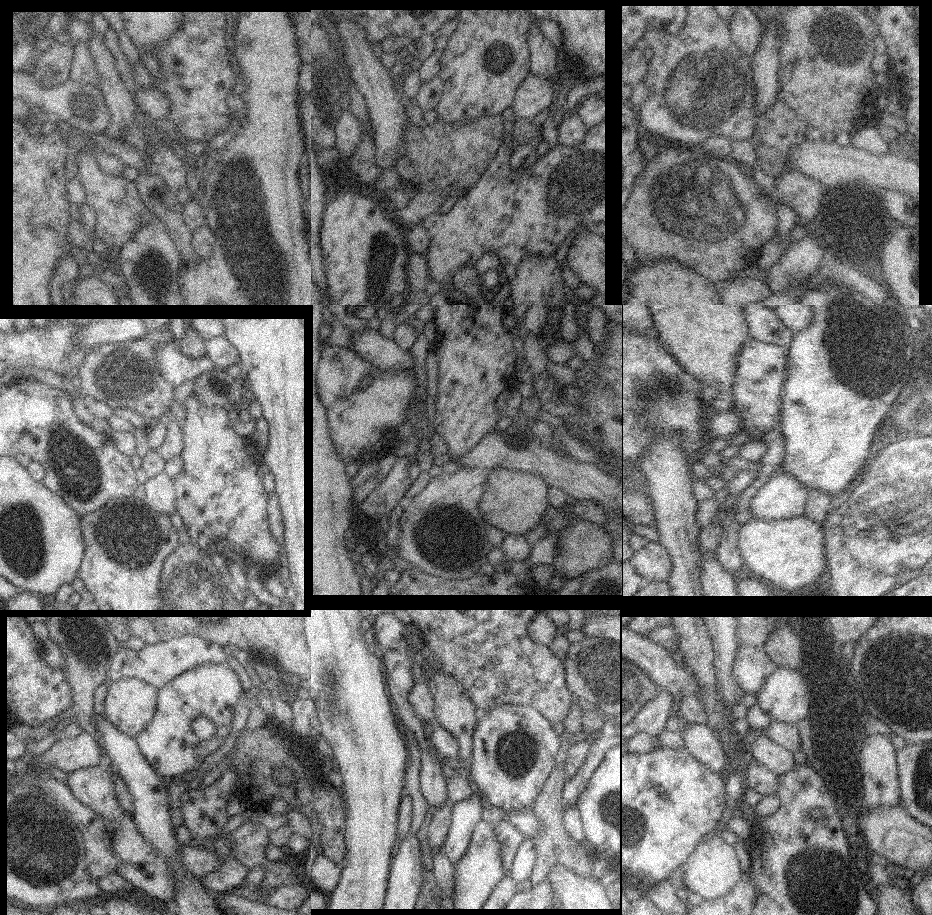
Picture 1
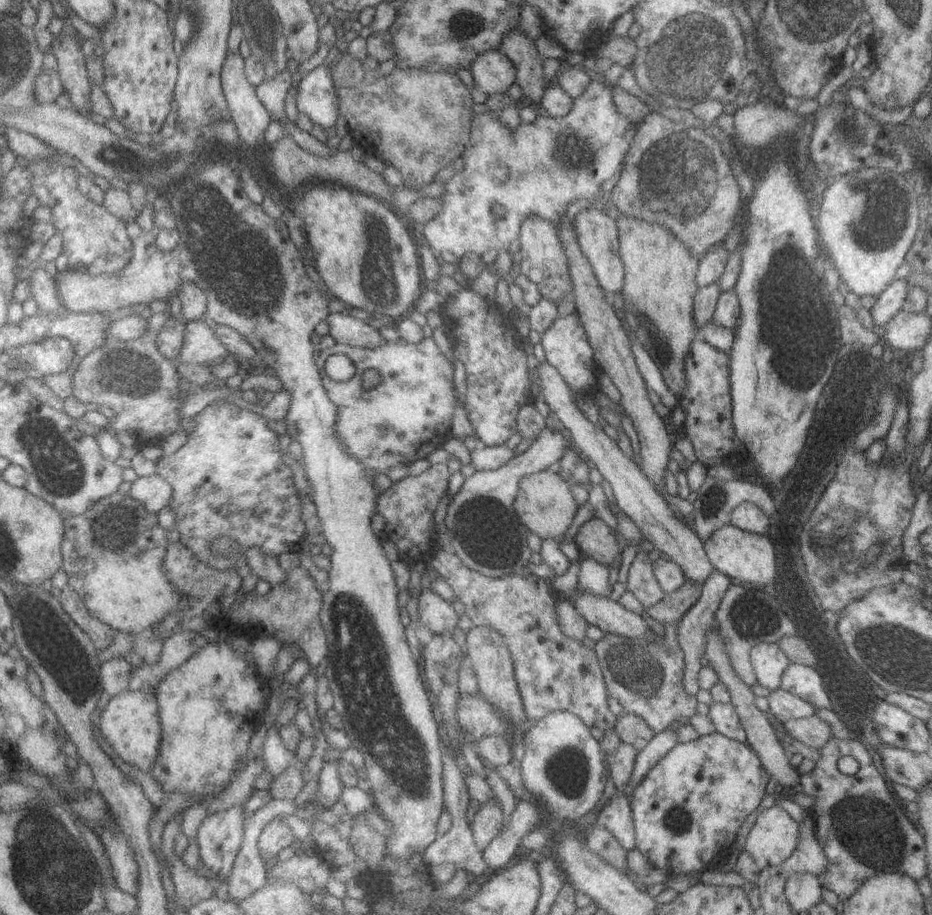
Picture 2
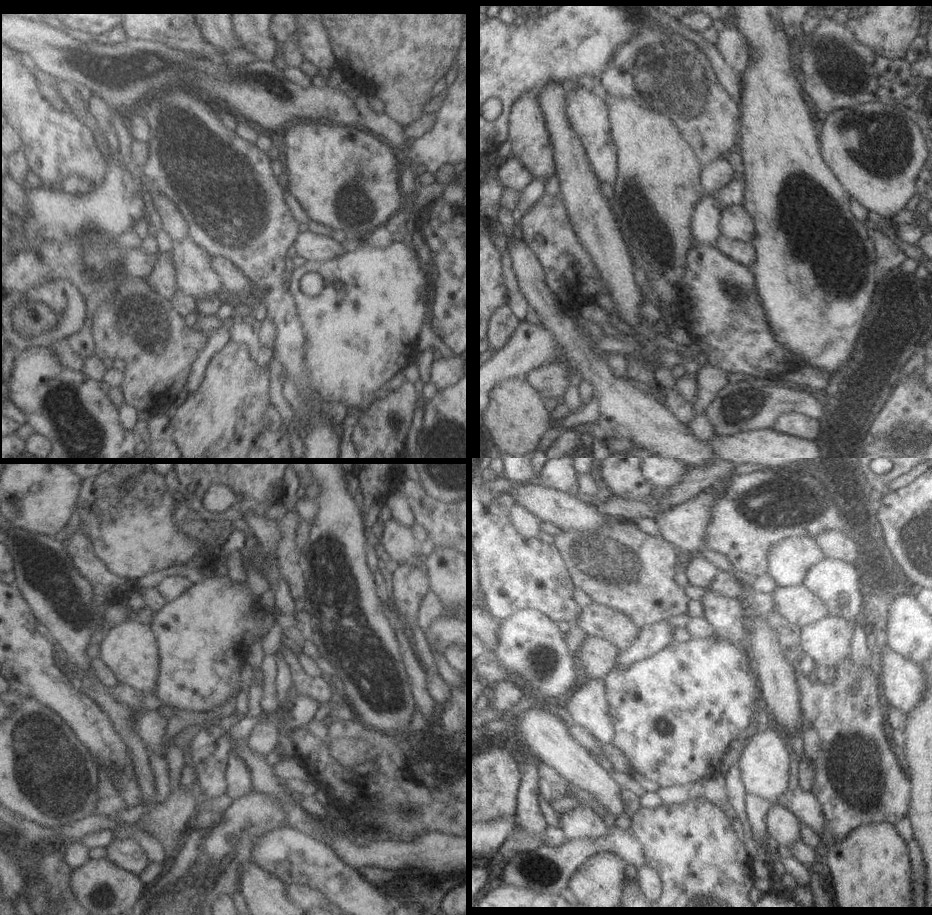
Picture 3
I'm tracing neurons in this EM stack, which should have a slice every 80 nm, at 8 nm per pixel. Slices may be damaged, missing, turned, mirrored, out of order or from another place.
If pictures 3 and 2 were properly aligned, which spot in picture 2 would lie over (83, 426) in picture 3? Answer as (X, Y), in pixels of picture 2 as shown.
(63, 459)

